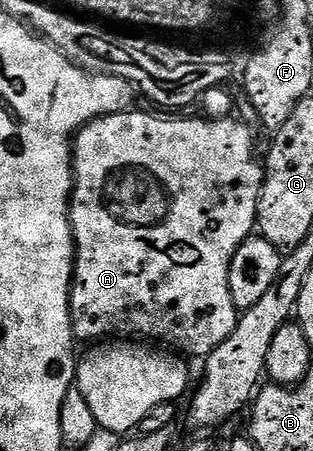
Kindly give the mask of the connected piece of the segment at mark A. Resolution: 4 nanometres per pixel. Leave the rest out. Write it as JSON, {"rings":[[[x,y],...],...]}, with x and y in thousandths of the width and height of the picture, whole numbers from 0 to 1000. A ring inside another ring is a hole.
{"rings":[[[412,242],[377,255],[323,255],[259,286],[236,308],[236,412],[217,461],[230,494],[230,532],[243,537],[243,590],[230,603],[230,741],[246,754],[294,756],[482,756],[562,783],[661,792],[735,738],[748,738],[760,692],[735,659],[735,579],[748,561],[808,519],[831,415],[843,406],[847,373],[818,355],[805,290],[754,259],[684,264],[508,264],[460,246]]]}

